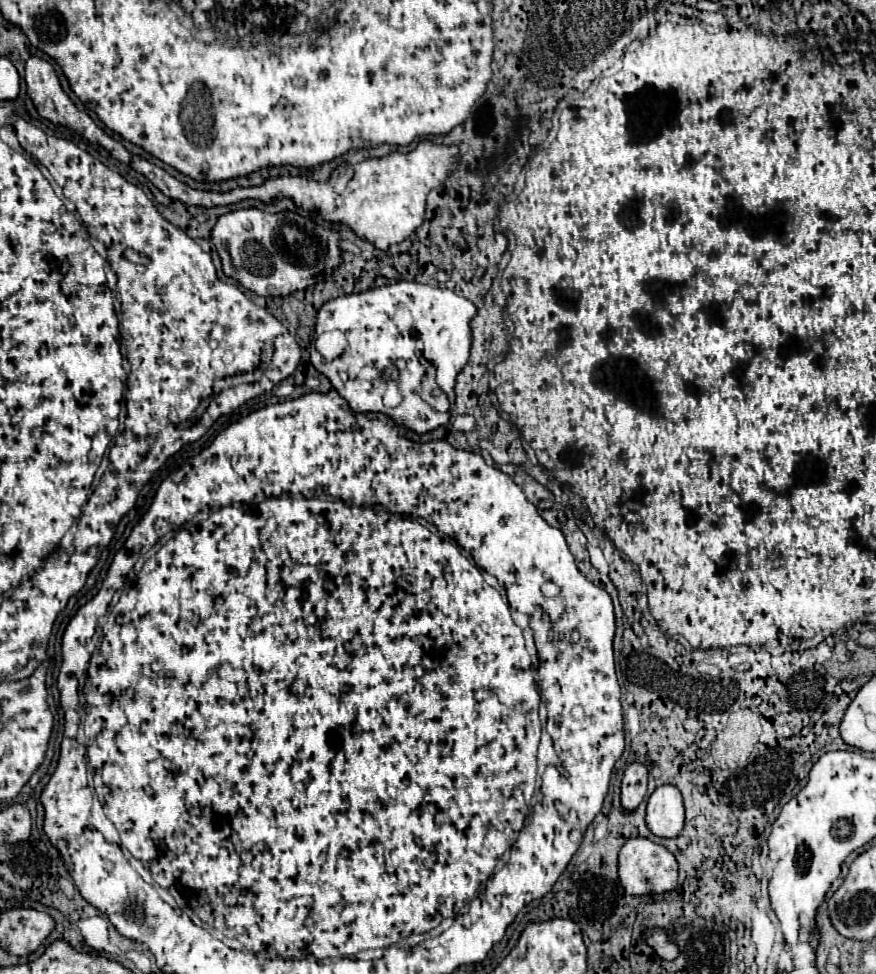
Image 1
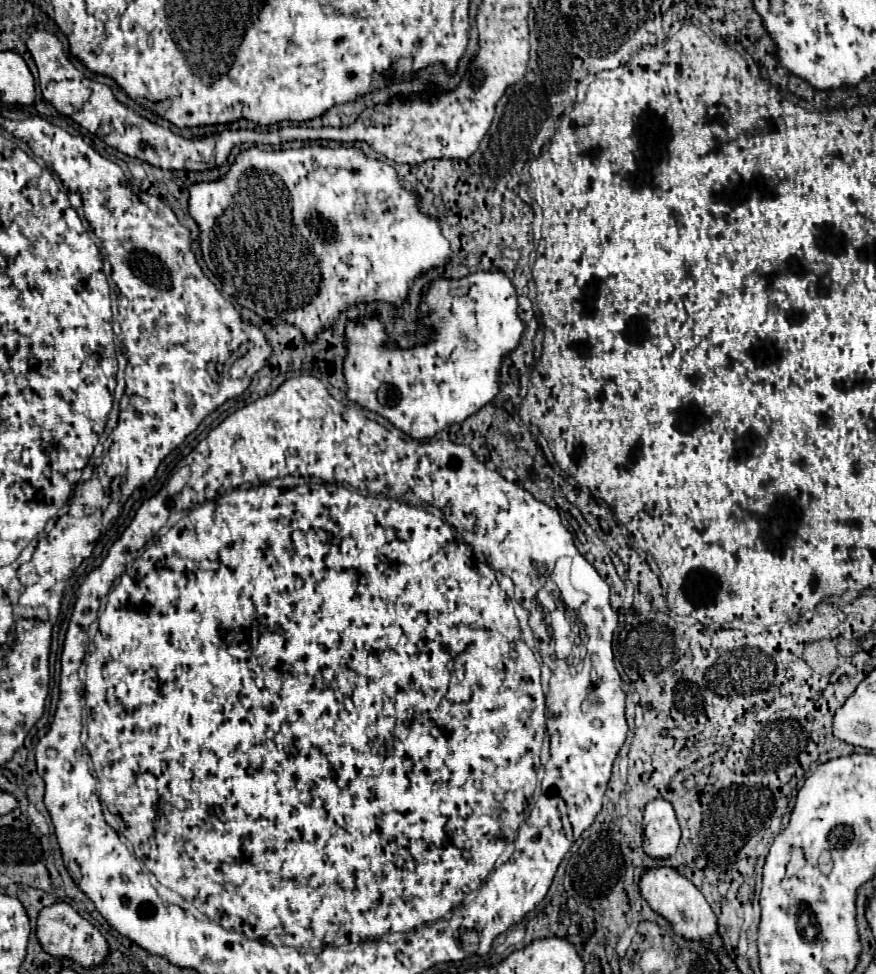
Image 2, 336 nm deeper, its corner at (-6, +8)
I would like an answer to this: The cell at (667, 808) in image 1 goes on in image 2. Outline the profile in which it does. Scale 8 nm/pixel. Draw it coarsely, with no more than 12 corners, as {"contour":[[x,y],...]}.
{"contour":[[654,799],[644,811],[642,849],[652,859],[676,853],[674,809]]}

